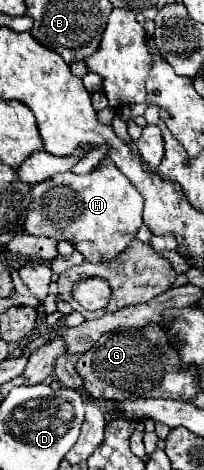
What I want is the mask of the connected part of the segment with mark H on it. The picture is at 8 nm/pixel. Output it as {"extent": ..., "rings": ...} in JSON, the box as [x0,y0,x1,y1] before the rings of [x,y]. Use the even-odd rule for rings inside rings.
{"extent":[24,158,144,262],"rings":[[[102,158],[100,164],[84,176],[74,172],[54,174],[44,182],[34,184],[30,196],[32,202],[24,218],[26,234],[40,236],[42,226],[48,228],[48,222],[56,222],[58,238],[72,242],[86,260],[100,262],[114,258],[114,254],[120,254],[130,244],[142,224],[144,198],[110,158]]]}

